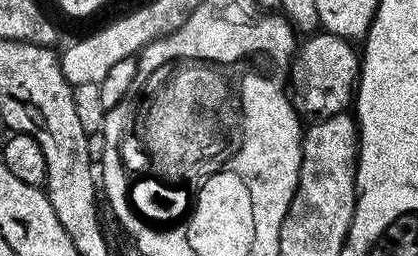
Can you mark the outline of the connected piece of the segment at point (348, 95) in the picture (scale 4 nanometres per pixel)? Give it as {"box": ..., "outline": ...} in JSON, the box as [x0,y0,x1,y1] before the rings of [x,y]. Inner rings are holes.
{"box":[290,30,361,117],"outline":[[[321,30],[312,33],[299,44],[290,63],[290,91],[294,102],[308,117],[337,115],[339,111],[348,111],[353,106],[356,85],[360,81],[361,52],[356,51],[349,40]]]}

